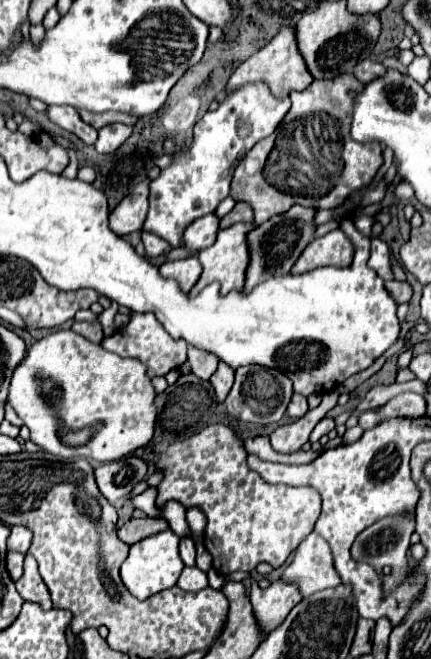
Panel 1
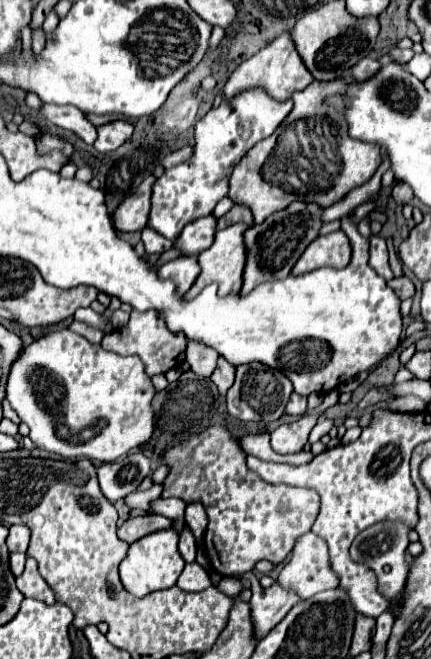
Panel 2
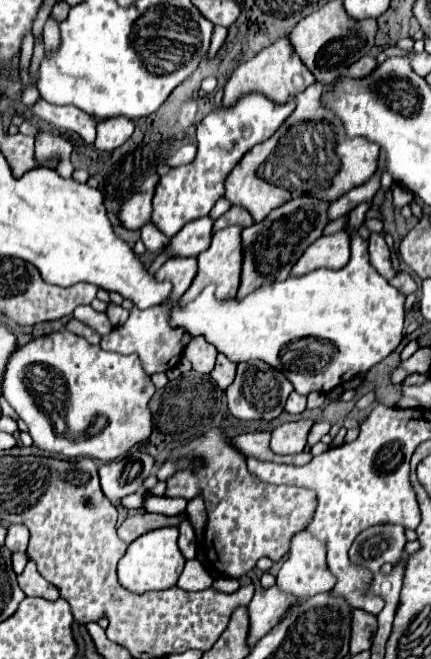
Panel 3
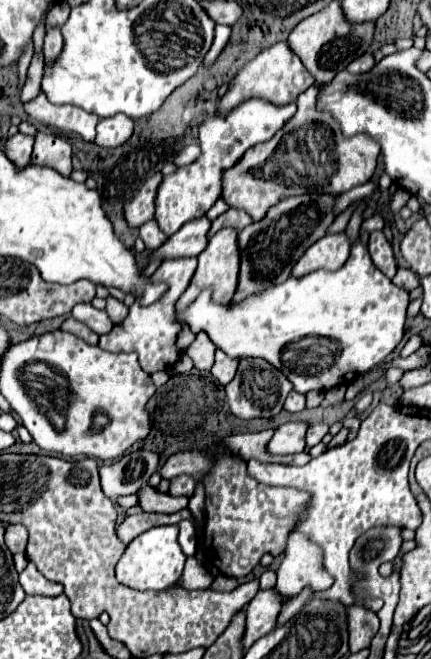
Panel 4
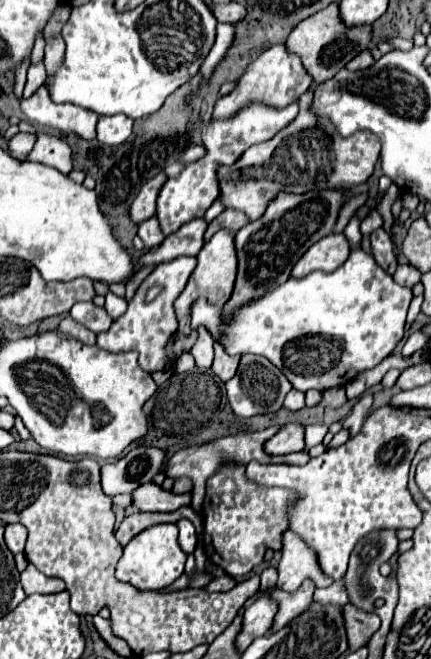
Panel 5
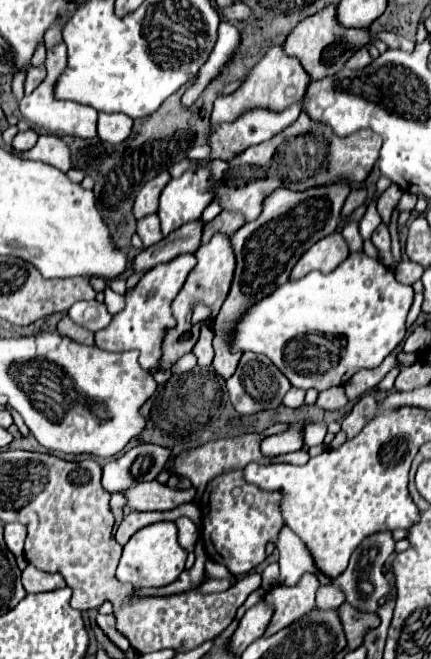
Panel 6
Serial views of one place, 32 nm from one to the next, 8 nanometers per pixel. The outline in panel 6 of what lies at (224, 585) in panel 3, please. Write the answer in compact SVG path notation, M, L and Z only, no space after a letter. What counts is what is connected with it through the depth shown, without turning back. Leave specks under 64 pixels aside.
M222 578L222 580L206 580L202 586L200 586L200 592L203 594L220 593L228 590L232 586L232 580L228 578Z

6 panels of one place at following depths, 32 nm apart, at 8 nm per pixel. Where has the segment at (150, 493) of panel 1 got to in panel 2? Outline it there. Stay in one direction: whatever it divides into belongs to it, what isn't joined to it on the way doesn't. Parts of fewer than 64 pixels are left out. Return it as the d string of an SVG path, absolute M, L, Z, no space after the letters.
M156 484L156 486L152 486L152 488L146 490L146 492L132 492L132 494L126 498L126 504L128 504L130 508L140 508L140 510L144 510L144 512L152 512L152 510L150 510L150 502L160 496L160 488L162 488L162 484Z

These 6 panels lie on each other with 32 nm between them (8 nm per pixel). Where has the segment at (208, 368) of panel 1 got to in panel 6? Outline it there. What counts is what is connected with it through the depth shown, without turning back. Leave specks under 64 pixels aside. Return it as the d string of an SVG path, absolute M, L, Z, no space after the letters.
M200 326L200 338L196 342L196 346L192 348L192 354L198 360L198 366L210 366L212 358L214 358L214 348L212 348L212 330L206 326Z

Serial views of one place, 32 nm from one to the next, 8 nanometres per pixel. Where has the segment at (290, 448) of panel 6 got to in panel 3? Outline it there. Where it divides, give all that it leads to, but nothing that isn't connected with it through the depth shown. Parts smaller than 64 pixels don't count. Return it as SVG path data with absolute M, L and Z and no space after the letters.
M298 420L298 422L288 422L278 426L272 432L272 442L270 442L272 452L276 454L302 452L306 446L306 436L312 426L314 426L314 420Z

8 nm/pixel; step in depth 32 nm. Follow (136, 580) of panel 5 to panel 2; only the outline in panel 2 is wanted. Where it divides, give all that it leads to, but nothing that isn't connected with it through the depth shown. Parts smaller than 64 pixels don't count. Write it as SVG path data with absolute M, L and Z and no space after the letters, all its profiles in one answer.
M168 528L168 530L148 534L148 536L140 538L138 542L130 544L128 556L120 564L120 578L122 578L124 588L130 594L144 598L150 592L172 588L176 584L182 568L184 568L184 560L178 552L178 532L174 528Z

